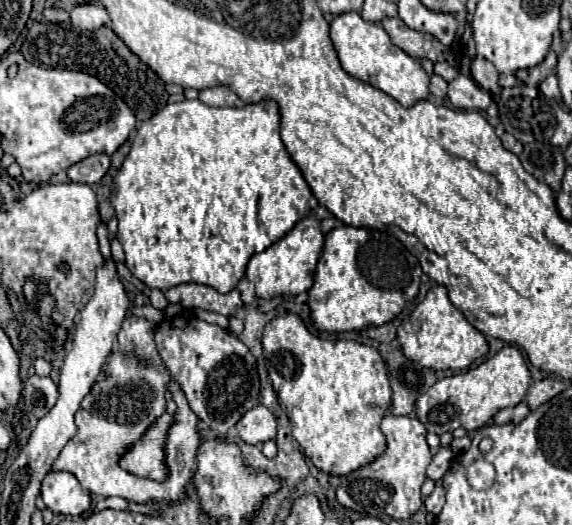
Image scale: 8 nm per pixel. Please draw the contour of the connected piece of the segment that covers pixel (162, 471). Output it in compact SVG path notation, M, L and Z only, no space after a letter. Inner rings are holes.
M166 394L166 400L168 400L168 412L164 416L160 416L154 422L154 426L148 428L148 432L142 436L142 440L138 444L134 444L120 460L120 466L136 476L146 476L152 480L166 478L164 438L166 438L166 430L172 422L172 416L176 410L176 404L170 400L168 394Z

